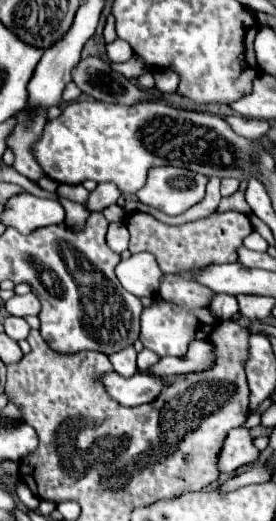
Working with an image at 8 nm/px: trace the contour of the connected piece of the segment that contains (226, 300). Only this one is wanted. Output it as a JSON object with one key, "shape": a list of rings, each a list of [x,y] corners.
{"shape":[[[216,294],[216,300],[212,302],[212,314],[218,320],[228,320],[236,312],[238,312],[238,300],[236,300],[236,296]]]}

